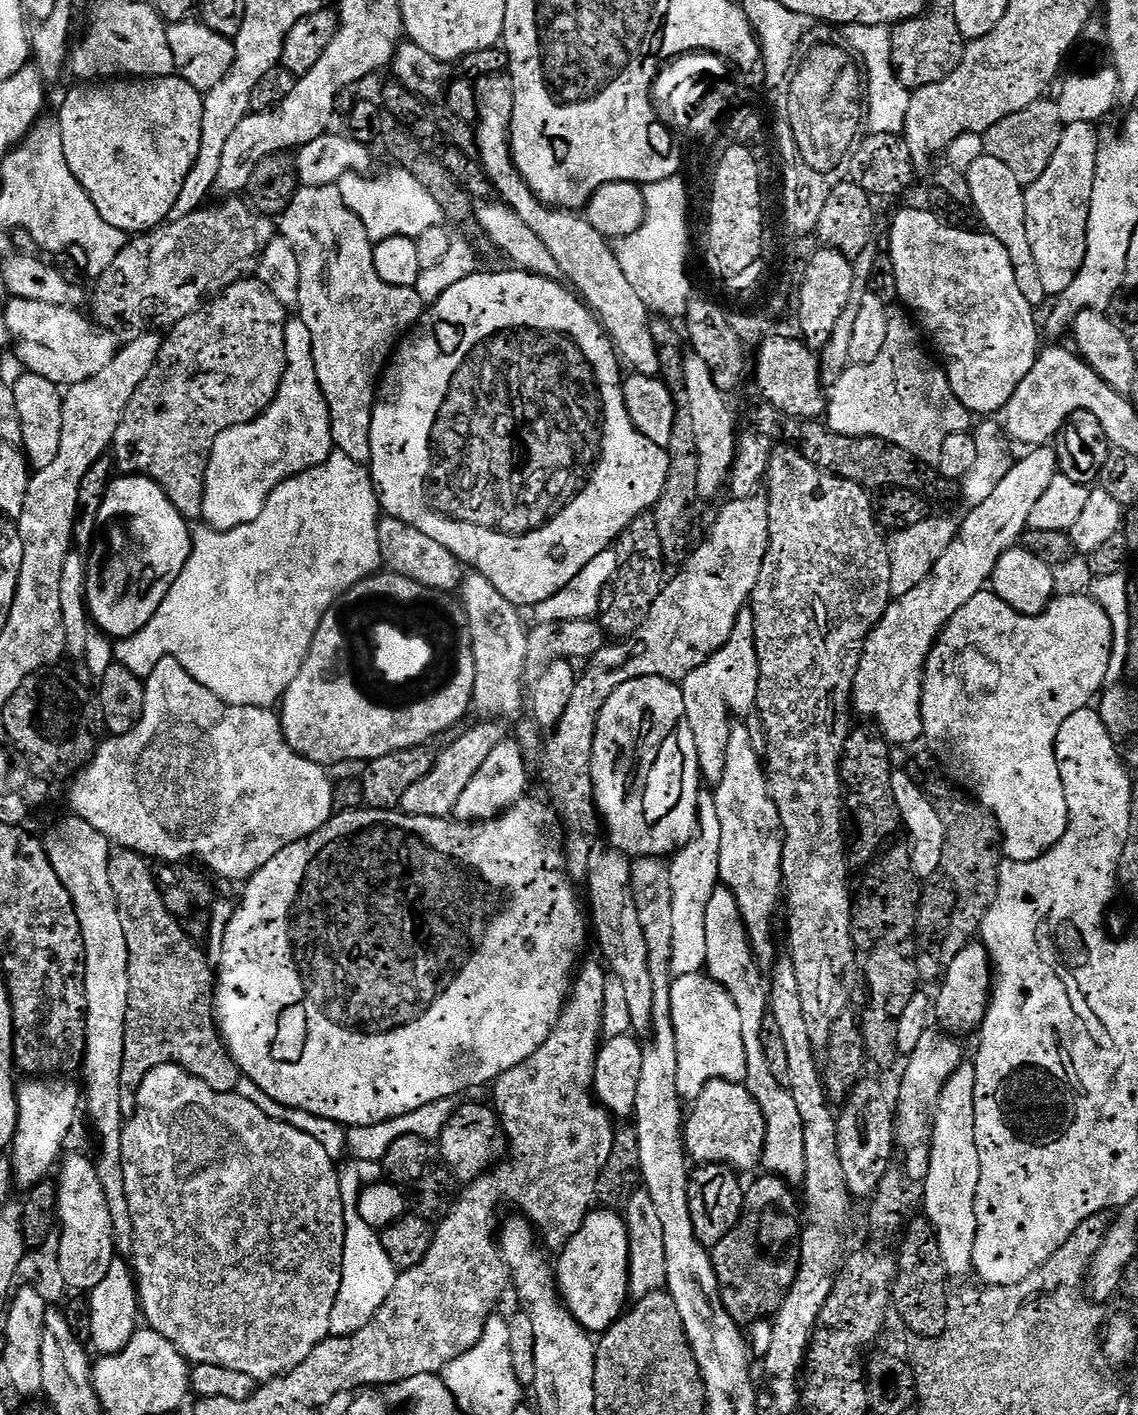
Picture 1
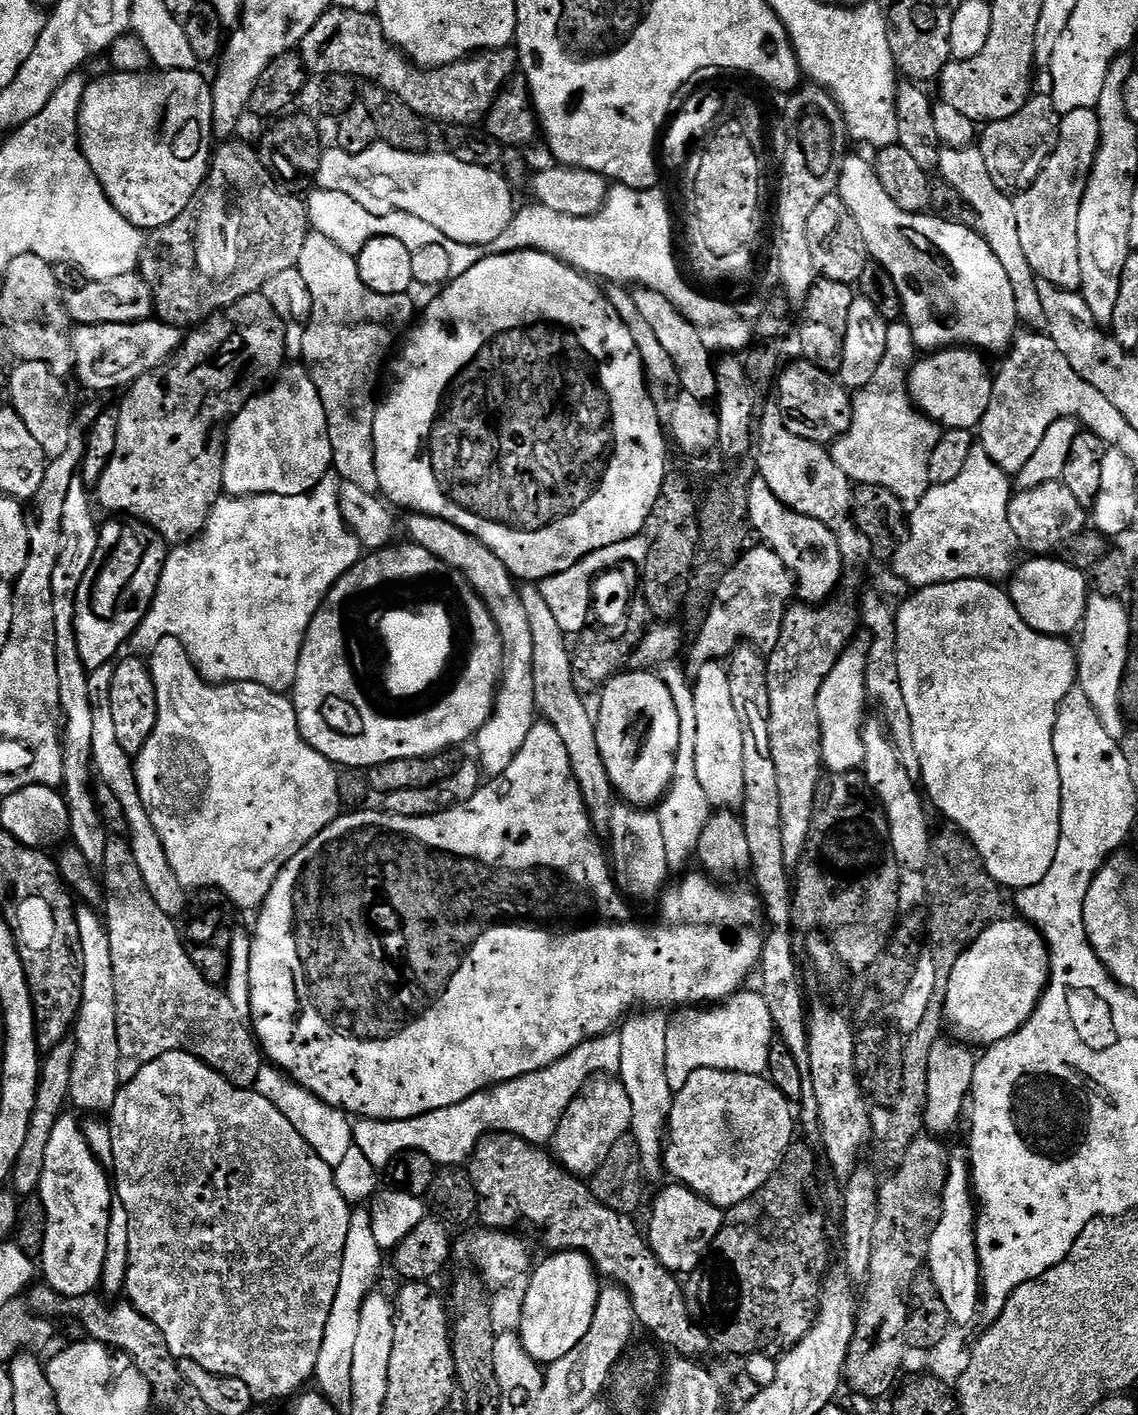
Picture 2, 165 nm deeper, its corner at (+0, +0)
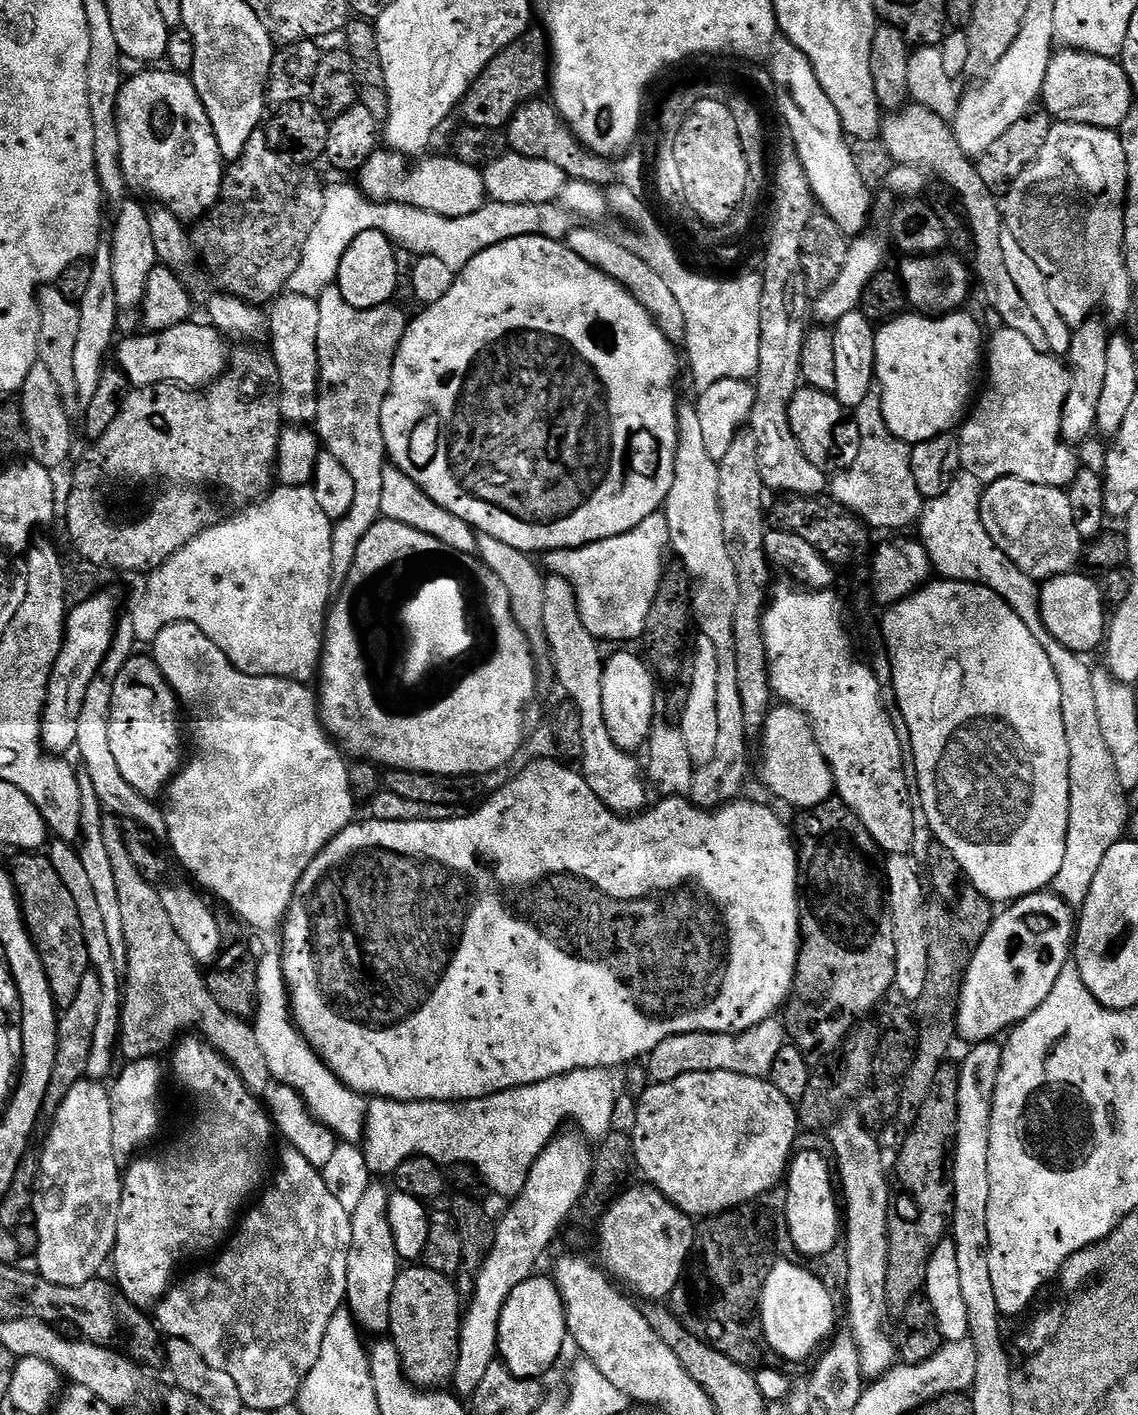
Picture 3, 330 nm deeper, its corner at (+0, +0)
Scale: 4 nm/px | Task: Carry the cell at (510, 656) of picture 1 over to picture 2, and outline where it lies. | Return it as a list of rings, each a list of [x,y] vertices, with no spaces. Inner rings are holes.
[[[421,512],[407,518],[407,537],[411,543],[422,545],[426,550],[430,550],[430,554],[446,562],[450,568],[457,568],[482,598],[500,631],[504,647],[504,672],[500,675],[500,687],[496,694],[496,705],[492,708],[492,716],[485,722],[482,730],[476,733],[474,745],[476,744],[476,752],[480,755],[479,767],[489,777],[501,776],[514,762],[518,750],[522,750],[526,734],[530,734],[533,724],[538,720],[532,665],[534,642],[530,635],[530,621],[526,619],[526,610],[522,607],[520,588],[510,570],[502,566],[502,558],[498,558],[494,550],[482,546],[478,538],[466,534],[466,530],[454,526],[454,522],[446,522],[442,518],[434,518]]]

